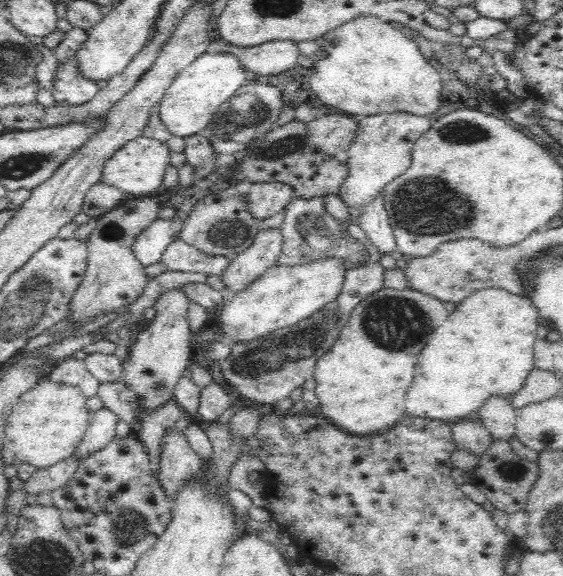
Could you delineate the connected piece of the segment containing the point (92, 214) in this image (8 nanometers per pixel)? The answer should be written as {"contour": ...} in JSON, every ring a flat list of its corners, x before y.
{"contour":[[101,182,94,185,84,198,81,213,90,218,100,219,121,206,128,195,112,185]]}

